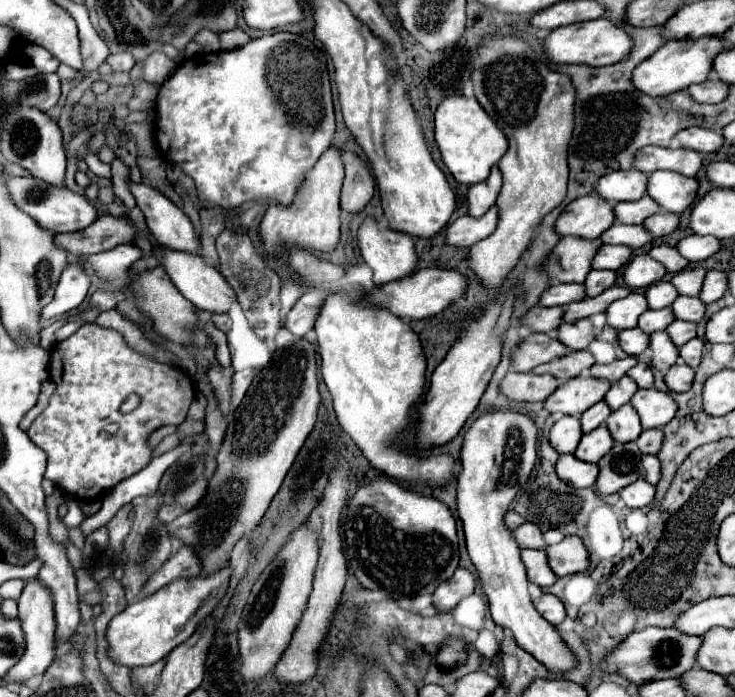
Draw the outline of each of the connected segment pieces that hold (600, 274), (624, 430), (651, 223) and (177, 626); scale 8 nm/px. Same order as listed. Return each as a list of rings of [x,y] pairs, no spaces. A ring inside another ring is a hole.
[[[589,271],[587,279],[585,279],[585,287],[587,287],[587,297],[595,297],[601,291],[609,289],[615,283],[615,271]]]
[[[631,403],[623,405],[621,409],[613,411],[607,421],[605,421],[611,437],[617,441],[617,443],[629,443],[629,441],[635,441],[639,437],[639,433],[643,431],[641,429],[641,423],[639,423],[639,417],[637,417],[637,411],[631,407]]]
[[[667,211],[655,213],[655,215],[651,215],[651,217],[647,217],[647,219],[643,221],[643,225],[647,227],[647,231],[651,231],[653,237],[669,235],[671,231],[675,231],[677,223],[679,223],[679,215],[667,213]]]
[[[231,567],[213,573],[203,575],[197,579],[179,579],[171,585],[163,587],[155,595],[149,595],[145,599],[139,599],[131,603],[125,611],[115,615],[107,627],[107,657],[115,665],[123,667],[141,667],[151,665],[171,653],[179,643],[189,639],[195,631],[195,627],[215,609],[215,605],[225,595],[225,589],[229,585]]]

